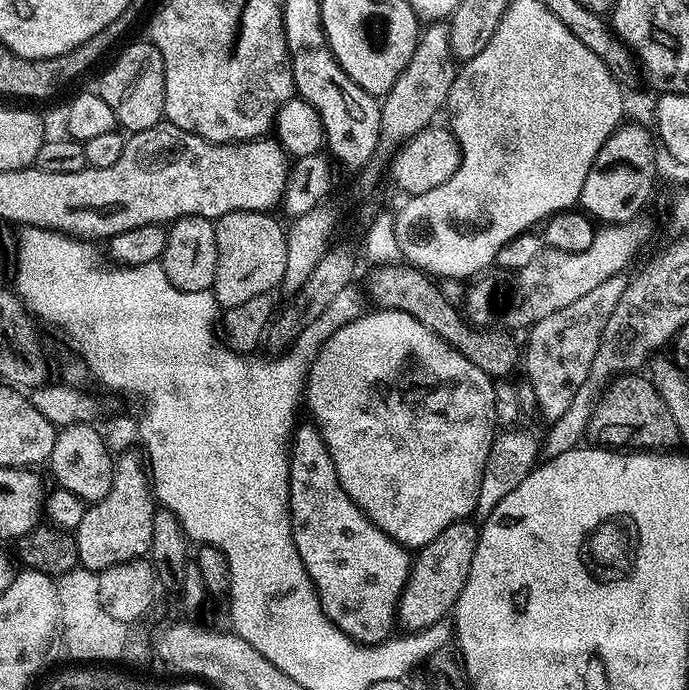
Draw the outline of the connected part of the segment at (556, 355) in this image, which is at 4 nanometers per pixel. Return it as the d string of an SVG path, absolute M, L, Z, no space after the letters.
M624 274L606 278L602 286L590 290L590 294L585 294L583 298L578 298L578 302L570 302L570 306L554 310L554 314L542 318L542 322L527 329L528 345L526 342L522 348L522 368L523 371L528 371L536 404L548 415L549 421L553 422L569 409L578 386L581 386L590 372L610 314L614 312L629 281L629 277Z

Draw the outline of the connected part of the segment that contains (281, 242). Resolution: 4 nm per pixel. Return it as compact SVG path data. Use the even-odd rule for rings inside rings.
M231 212L215 221L218 242L218 270L211 291L221 309L279 289L286 274L285 225L268 212Z

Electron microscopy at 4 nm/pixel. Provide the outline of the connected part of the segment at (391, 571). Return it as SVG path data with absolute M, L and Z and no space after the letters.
M301 423L293 431L288 453L288 513L292 537L298 558L310 574L320 605L338 630L346 633L357 644L373 646L383 643L397 631L400 597L414 571L409 549L390 539L369 516L346 494L336 473L334 458L320 436L315 423Z

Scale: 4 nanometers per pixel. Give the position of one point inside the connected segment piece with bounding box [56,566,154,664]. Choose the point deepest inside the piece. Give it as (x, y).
(88, 632)

